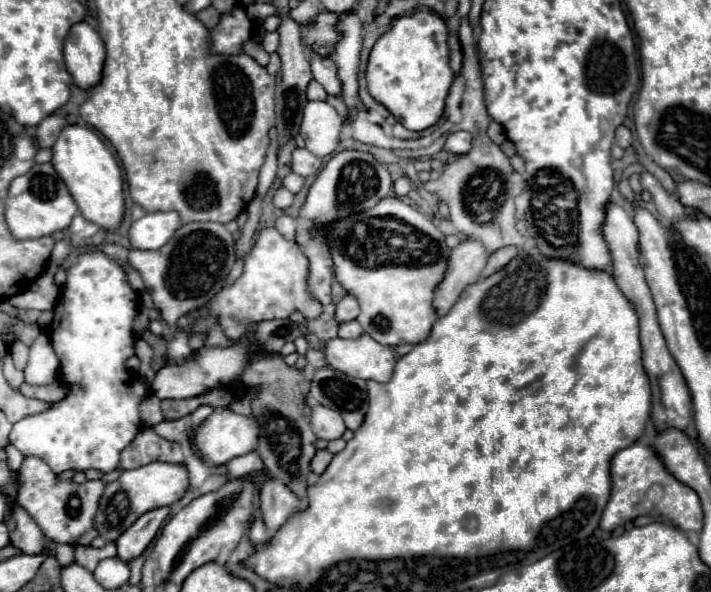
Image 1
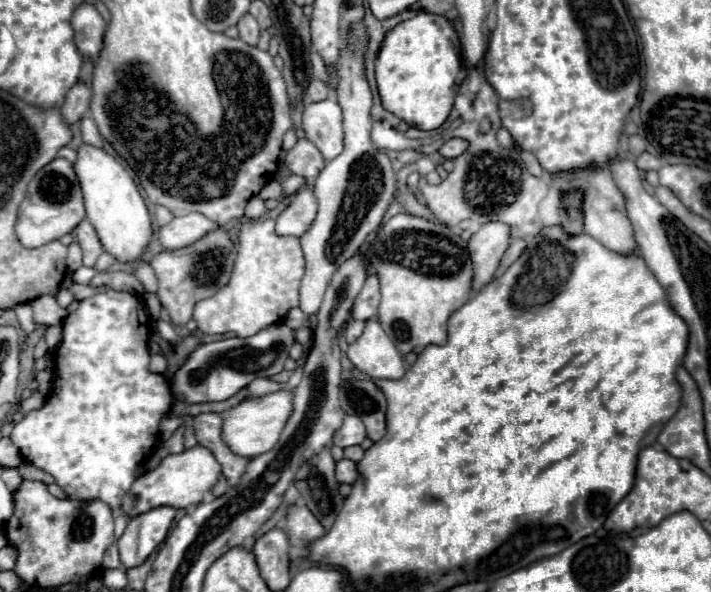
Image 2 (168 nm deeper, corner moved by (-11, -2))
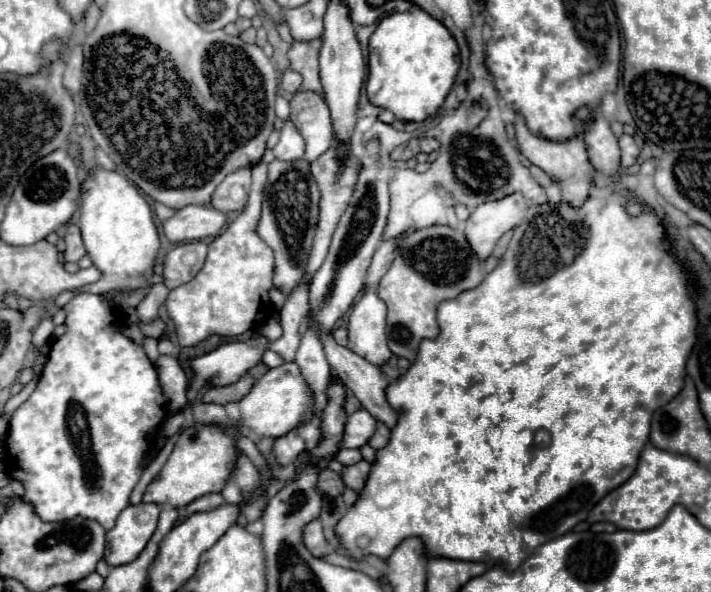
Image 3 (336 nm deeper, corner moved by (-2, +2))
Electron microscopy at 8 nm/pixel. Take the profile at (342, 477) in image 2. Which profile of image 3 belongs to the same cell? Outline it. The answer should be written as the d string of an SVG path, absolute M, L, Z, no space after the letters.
M360 461L356 465L350 465L350 467L344 467L344 473L342 473L342 481L346 487L350 487L352 491L356 491L358 495L362 493L364 489L364 483L366 483L366 477L370 473L370 463L368 461Z

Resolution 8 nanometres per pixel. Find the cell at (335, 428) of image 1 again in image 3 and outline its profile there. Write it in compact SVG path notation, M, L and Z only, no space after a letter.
M360 409L352 413L346 421L342 445L346 449L360 449L374 435L374 429L376 429L376 419L366 409Z

